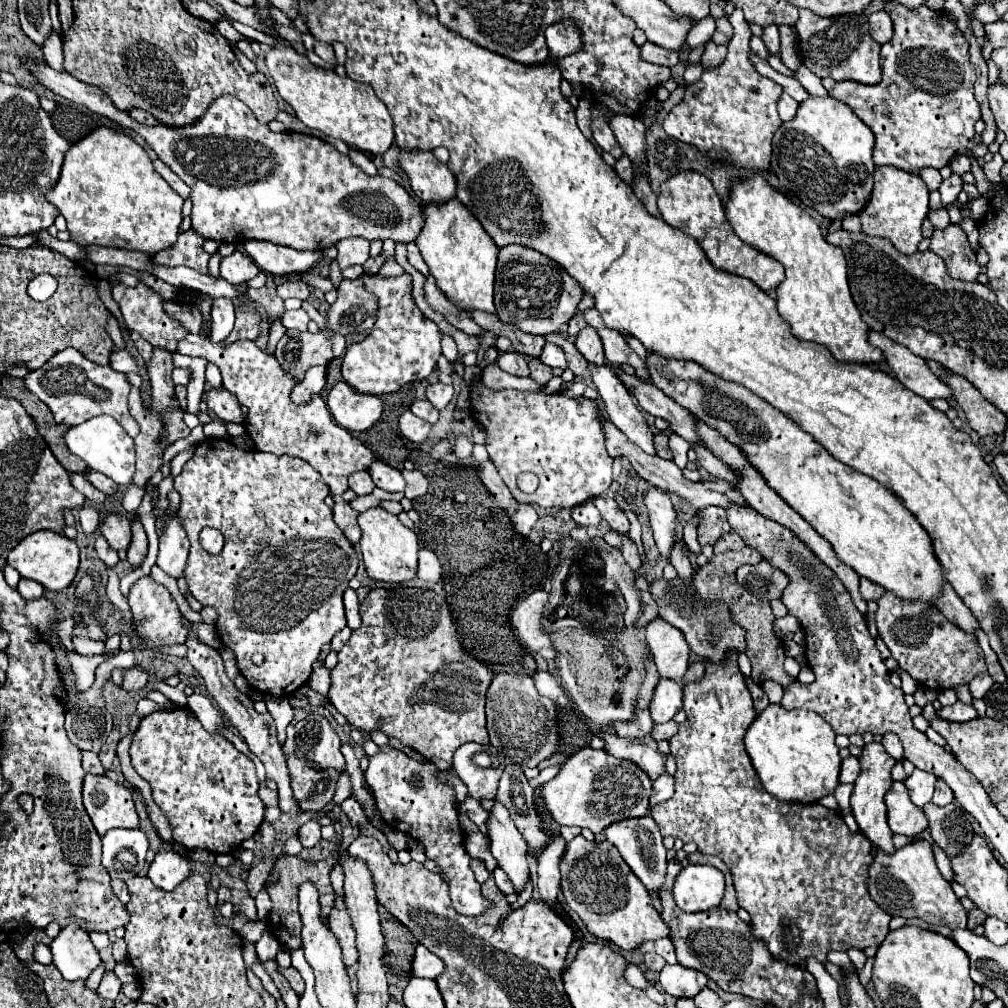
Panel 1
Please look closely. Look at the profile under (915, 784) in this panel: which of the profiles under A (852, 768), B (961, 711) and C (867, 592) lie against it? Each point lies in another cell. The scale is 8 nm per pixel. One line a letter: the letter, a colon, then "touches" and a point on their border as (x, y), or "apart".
A: apart
B: apart
C: apart

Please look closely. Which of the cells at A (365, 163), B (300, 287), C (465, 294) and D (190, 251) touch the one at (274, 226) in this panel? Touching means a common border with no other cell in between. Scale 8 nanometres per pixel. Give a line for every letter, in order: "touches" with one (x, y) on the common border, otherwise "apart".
A: touches (360, 167)
B: apart
C: touches (423, 221)
D: touches (199, 233)

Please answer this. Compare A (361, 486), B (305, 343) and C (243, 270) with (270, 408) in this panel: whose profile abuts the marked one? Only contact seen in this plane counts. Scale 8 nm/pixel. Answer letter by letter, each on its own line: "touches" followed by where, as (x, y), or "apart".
A: touches (352, 473)
B: touches (283, 370)
C: apart

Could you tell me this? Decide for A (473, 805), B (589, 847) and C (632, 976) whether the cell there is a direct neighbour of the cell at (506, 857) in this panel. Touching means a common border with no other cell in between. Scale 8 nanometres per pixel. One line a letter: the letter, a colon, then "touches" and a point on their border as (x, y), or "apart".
A: touches (486, 821)
B: apart
C: apart

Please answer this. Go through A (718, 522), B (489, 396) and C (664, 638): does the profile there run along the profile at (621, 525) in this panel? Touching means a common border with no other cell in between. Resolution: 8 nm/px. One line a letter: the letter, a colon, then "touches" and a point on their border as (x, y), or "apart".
A: apart
B: touches (599, 496)
C: apart

